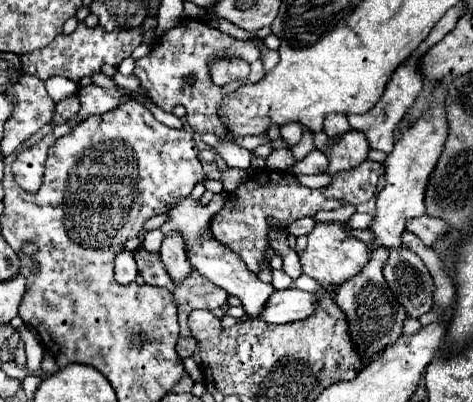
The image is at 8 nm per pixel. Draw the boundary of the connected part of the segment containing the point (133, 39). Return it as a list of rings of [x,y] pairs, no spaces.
[[[79,21],[77,29],[73,33],[69,33],[69,35],[61,33],[47,47],[21,55],[21,65],[23,65],[23,73],[37,75],[41,81],[47,81],[53,75],[61,75],[73,83],[79,83],[83,77],[101,73],[103,65],[119,67],[121,61],[131,57],[133,49],[139,47],[143,41],[145,39],[143,39],[141,27],[137,27],[133,31],[101,31],[99,25],[89,29],[83,21]]]

